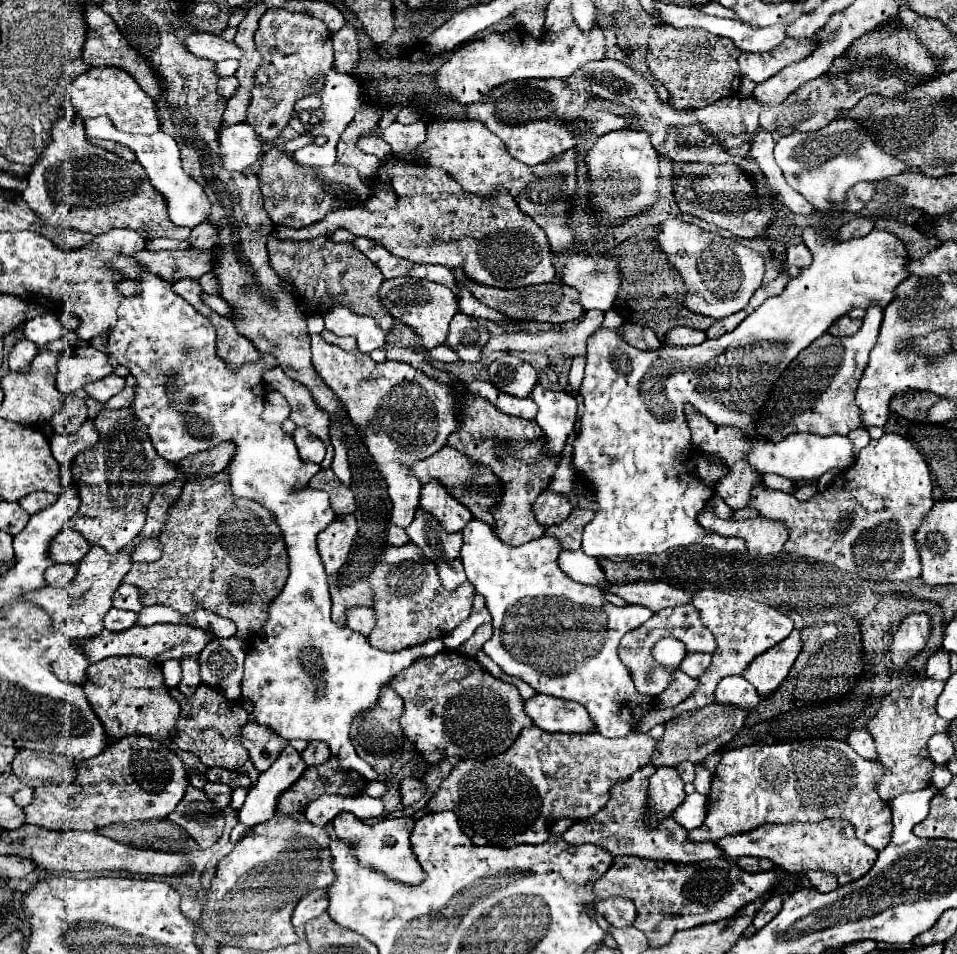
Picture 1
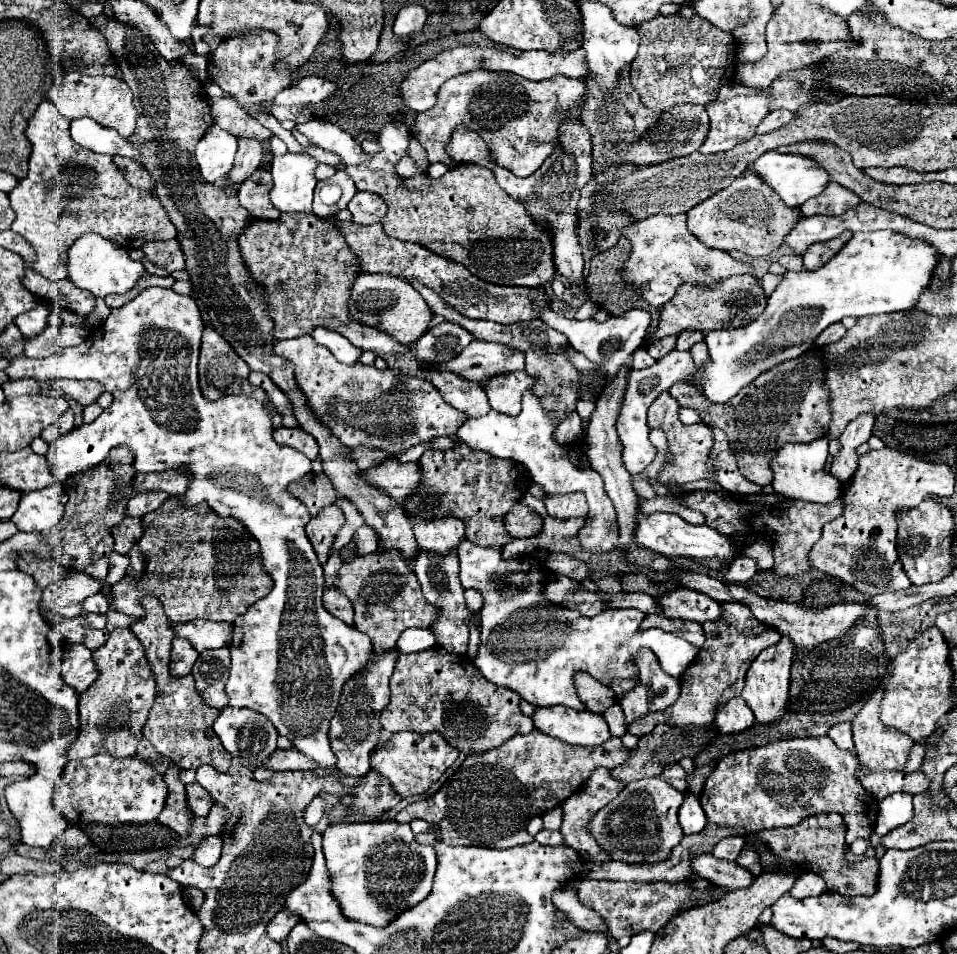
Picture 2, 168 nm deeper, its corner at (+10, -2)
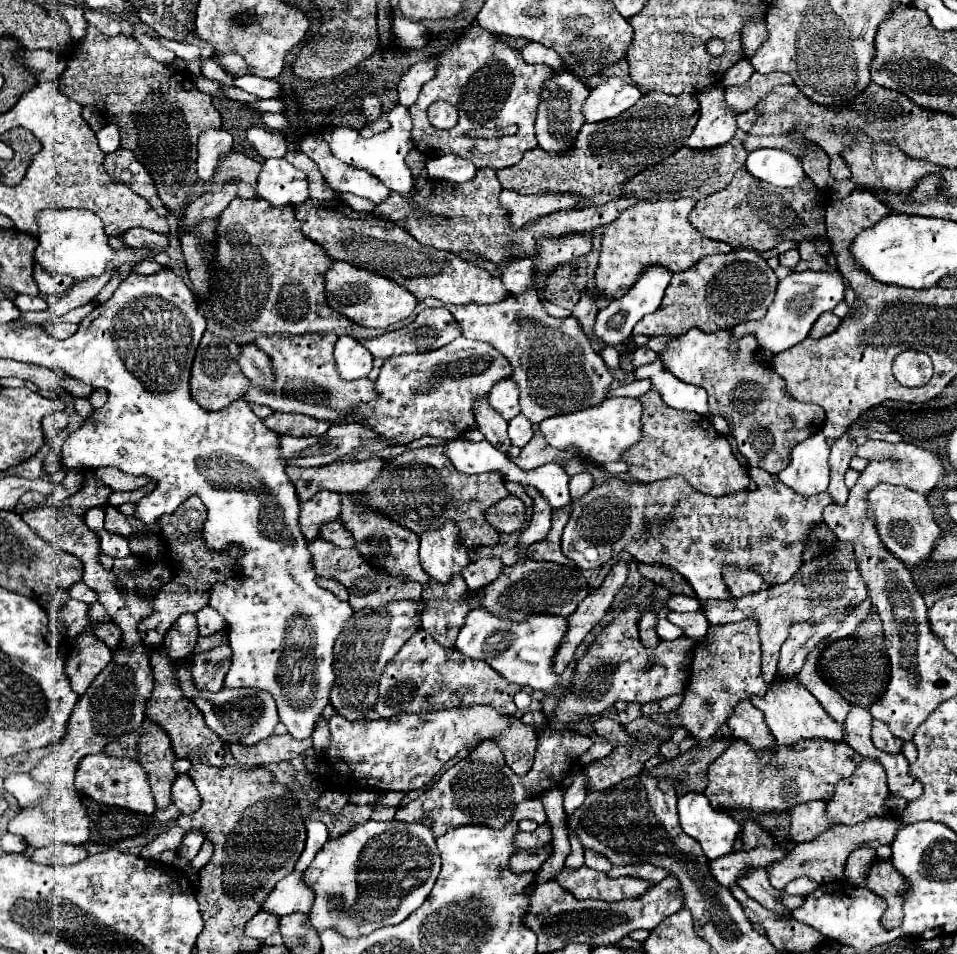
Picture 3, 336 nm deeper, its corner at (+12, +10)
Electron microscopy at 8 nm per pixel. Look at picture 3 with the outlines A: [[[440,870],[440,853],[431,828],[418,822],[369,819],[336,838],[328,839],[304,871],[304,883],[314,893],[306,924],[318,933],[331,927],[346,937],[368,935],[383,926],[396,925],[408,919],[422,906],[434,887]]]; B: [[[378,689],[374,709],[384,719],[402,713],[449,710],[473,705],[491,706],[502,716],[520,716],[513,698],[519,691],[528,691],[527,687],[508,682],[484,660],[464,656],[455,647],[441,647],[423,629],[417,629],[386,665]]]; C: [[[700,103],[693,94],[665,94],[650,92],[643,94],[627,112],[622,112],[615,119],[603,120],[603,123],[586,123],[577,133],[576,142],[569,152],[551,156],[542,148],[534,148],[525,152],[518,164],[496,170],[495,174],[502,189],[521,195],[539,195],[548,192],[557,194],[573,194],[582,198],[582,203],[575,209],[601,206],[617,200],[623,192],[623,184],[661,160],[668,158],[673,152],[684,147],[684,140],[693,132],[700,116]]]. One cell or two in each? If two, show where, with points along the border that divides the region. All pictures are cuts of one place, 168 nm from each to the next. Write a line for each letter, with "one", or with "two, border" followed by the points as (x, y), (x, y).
A: one
B: one
C: one

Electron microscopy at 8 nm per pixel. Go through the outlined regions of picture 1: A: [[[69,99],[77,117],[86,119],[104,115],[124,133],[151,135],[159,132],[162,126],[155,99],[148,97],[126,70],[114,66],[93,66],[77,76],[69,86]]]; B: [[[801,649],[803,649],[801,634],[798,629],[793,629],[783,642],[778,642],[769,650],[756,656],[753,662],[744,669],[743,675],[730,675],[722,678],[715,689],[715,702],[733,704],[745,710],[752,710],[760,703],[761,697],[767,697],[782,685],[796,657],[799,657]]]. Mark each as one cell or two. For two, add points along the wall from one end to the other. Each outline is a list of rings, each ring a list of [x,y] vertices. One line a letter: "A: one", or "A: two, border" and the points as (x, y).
A: one
B: two, border (742, 677), (753, 686), (760, 697)

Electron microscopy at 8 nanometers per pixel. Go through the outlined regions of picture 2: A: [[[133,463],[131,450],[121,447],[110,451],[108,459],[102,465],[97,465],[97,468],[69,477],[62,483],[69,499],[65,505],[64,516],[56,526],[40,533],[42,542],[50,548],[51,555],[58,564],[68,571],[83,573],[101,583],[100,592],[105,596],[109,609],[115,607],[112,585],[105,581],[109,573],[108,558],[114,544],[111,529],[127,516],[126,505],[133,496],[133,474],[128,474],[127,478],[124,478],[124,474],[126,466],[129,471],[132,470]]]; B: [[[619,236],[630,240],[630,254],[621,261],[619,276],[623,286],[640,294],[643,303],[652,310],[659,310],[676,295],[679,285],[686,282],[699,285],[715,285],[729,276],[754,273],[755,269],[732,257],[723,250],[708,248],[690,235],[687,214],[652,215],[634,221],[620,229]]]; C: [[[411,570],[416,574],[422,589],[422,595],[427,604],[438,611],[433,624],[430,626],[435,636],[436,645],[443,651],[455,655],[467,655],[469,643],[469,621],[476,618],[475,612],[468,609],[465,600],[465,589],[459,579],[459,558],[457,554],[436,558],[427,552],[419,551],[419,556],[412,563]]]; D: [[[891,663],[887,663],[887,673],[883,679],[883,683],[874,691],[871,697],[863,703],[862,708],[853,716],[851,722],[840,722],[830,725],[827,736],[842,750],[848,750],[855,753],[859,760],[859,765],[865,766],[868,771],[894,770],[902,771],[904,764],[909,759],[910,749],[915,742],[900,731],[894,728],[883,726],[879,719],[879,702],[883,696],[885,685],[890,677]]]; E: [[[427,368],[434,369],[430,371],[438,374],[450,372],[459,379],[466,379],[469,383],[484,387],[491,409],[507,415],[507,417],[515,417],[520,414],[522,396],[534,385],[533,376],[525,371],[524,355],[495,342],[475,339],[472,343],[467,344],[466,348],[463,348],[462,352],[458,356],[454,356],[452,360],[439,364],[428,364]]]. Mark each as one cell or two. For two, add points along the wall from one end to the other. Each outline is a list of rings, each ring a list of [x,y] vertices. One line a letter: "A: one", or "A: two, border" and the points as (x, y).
A: one
B: one
C: one
D: two, border (851, 722), (852, 737), (855, 752)
E: two, border (524, 370), (500, 374), (492, 378), (484, 387)

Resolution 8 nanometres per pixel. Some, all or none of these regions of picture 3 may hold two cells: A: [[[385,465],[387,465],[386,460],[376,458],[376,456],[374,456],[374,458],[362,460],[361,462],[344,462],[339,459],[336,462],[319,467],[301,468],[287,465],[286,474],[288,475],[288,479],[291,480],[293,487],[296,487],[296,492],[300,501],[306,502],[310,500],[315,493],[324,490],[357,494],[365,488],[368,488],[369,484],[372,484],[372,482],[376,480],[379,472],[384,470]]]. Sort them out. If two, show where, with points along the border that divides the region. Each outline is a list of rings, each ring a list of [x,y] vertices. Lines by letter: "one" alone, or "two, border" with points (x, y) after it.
A: one

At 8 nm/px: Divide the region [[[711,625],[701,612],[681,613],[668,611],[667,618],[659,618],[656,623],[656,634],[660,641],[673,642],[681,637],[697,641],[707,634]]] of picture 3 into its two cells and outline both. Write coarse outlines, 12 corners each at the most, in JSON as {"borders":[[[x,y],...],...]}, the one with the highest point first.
{"borders":[[[668,611],[667,619],[694,641],[711,626],[699,611]],[[659,618],[655,629],[660,641],[673,642],[686,636],[667,618]]]}

